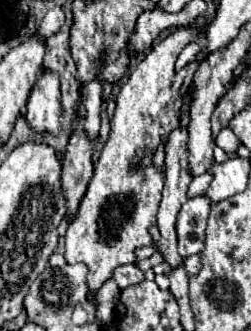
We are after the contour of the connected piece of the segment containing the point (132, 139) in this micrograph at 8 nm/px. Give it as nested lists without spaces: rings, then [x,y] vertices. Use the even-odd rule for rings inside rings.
[[[193,26],[177,28],[165,40],[155,44],[151,52],[133,68],[129,80],[117,96],[111,134],[95,166],[95,174],[79,212],[69,224],[65,236],[65,260],[71,264],[83,262],[89,268],[87,286],[91,294],[95,294],[97,288],[113,276],[117,266],[135,262],[135,248],[153,246],[149,226],[155,224],[165,174],[151,166],[147,168],[147,176],[139,176],[139,172],[135,172],[135,160],[143,156],[143,148],[157,148],[163,136],[179,124],[179,104],[183,100],[183,92],[191,86],[199,60],[203,60],[205,54],[199,52],[197,58],[181,70],[175,70],[175,60],[189,42],[205,46],[205,38],[199,36],[201,30],[203,28]]]

